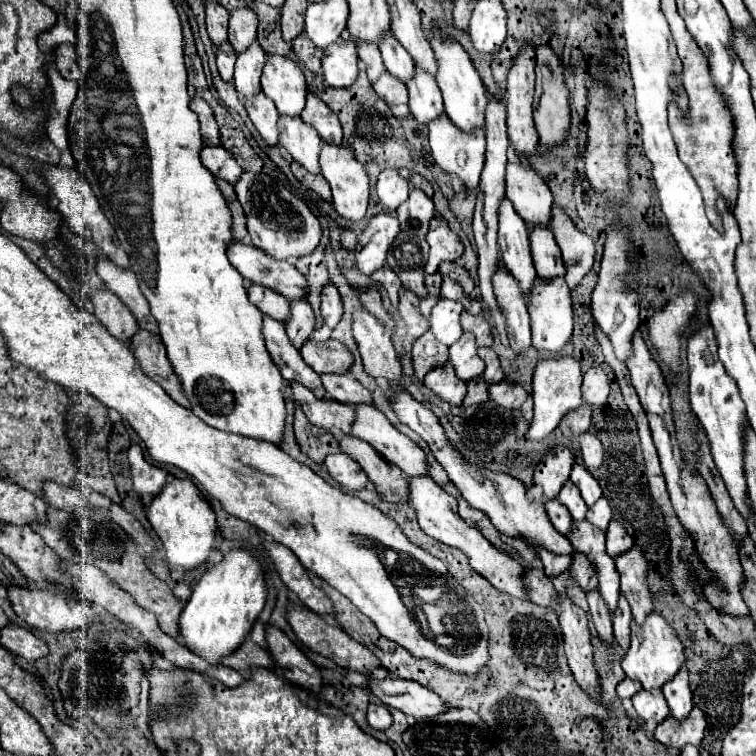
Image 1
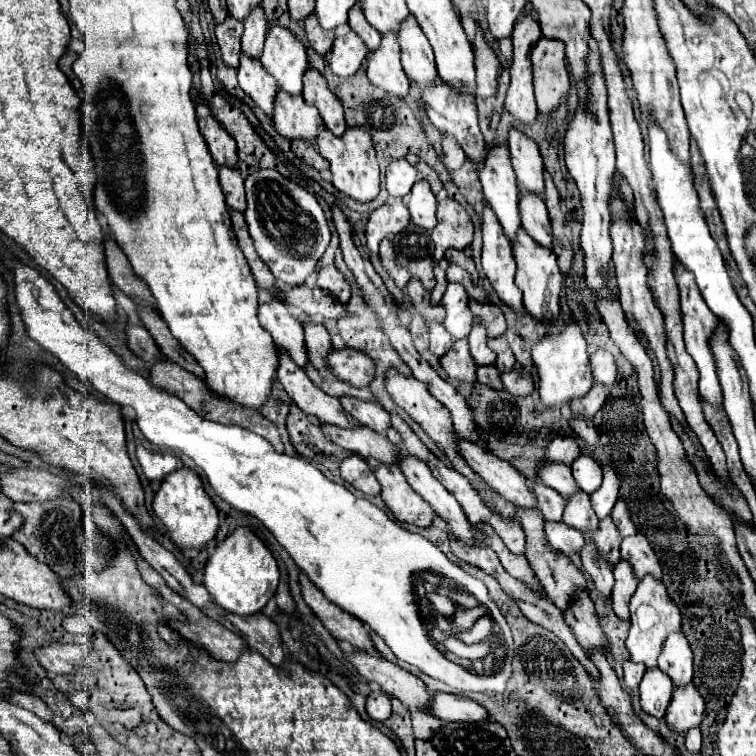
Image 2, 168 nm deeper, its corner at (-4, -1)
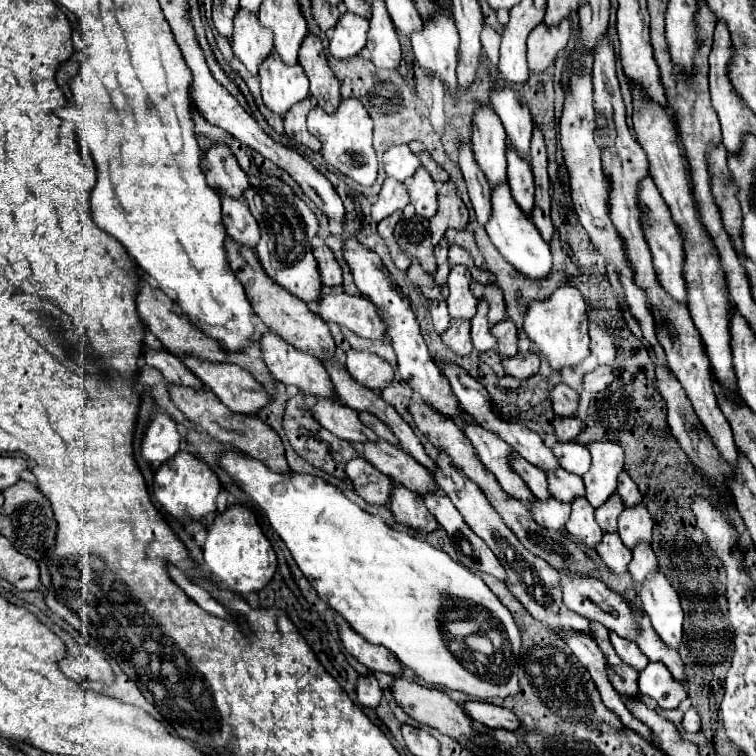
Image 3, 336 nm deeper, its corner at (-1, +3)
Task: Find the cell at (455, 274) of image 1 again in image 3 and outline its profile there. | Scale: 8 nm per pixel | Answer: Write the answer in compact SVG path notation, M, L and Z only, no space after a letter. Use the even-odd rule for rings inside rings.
M449 228L447 232L445 232L445 238L449 240L449 244L459 244L459 246L463 246L465 250L469 250L469 254L473 256L473 262L481 268L483 266L483 254L481 254L481 250L477 248L477 244L475 244L475 238L473 238L473 232L471 230L467 230L467 228L461 228L461 230L455 230L455 228Z

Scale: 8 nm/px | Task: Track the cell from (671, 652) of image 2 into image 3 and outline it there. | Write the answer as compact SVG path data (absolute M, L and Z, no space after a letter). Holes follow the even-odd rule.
M653 572L641 584L641 602L643 610L651 618L653 628L661 636L661 640L677 648L683 636L683 608L677 590L669 584L663 572Z

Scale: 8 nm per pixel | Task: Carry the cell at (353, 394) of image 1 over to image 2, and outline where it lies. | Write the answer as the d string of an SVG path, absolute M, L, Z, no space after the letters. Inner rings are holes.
M340 396L340 404L344 406L346 412L352 414L354 420L358 420L360 424L376 432L384 434L390 428L390 414L378 402L366 402L352 396Z

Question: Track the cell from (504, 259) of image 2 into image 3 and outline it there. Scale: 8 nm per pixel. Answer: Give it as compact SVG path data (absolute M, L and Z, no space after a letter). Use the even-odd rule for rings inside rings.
M461 144L459 146L459 168L465 176L465 182L467 182L467 190L469 190L469 196L471 196L471 202L473 202L473 210L477 214L477 220L479 224L487 224L489 216L491 216L491 186L489 186L489 180L487 176L481 172L479 164L475 162L473 158L473 150L471 150L471 144Z

